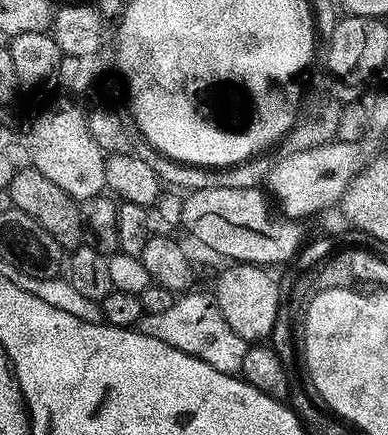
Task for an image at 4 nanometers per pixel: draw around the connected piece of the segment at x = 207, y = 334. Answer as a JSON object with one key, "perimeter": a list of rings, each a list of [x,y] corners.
{"perimeter":[[[190,290],[178,295],[173,305],[163,313],[146,315],[139,328],[151,338],[159,338],[159,342],[167,342],[175,350],[183,350],[183,354],[191,354],[204,362],[207,368],[219,370],[222,374],[240,373],[243,357],[251,347],[250,341],[239,338],[231,326],[227,326],[227,318],[219,310],[216,299],[205,292]]]}

